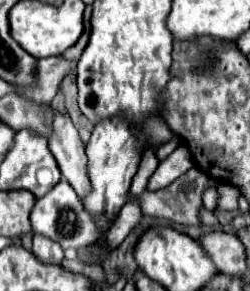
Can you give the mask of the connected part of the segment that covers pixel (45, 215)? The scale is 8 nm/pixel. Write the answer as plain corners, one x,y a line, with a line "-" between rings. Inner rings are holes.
61,179
45,197
37,199
31,211
31,225
33,225
33,233
41,233
53,241
59,239
59,245
63,249
67,247
85,249
87,245
93,243
93,237
97,237
97,225
93,225
93,217
85,213
81,199
65,179

